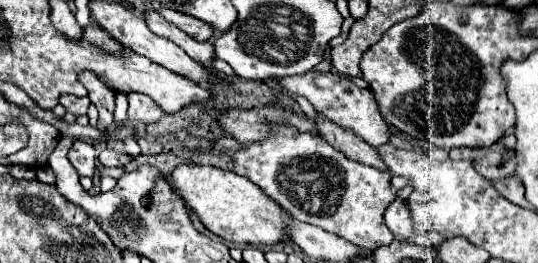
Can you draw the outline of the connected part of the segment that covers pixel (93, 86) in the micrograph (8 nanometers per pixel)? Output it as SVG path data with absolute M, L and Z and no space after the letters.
M85 72L81 74L81 82L85 84L85 88L89 90L89 98L91 102L97 106L99 110L99 124L97 130L105 132L111 122L113 122L113 108L115 108L115 94L93 74Z

